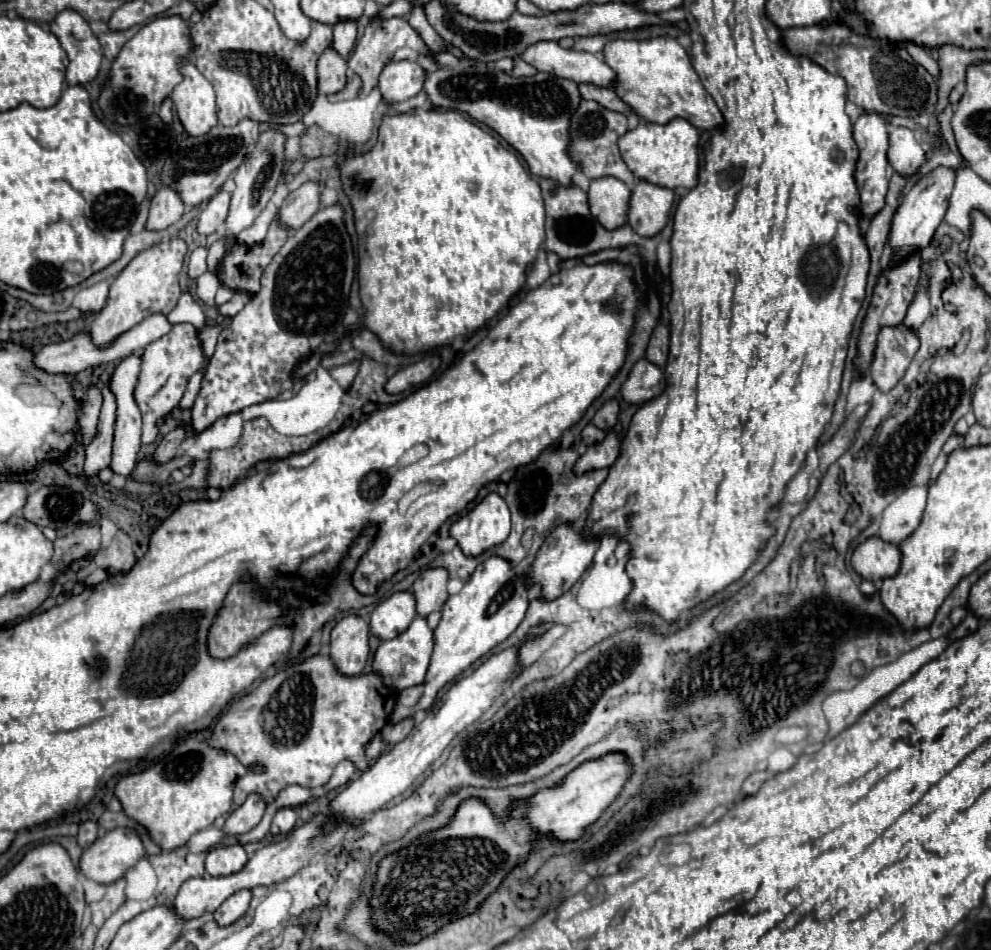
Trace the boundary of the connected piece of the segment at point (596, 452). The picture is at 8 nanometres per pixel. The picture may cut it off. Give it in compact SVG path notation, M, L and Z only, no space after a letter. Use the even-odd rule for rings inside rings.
M608 433L602 443L588 447L586 453L580 455L572 471L574 475L582 475L586 471L610 467L618 455L620 455L620 439L616 437L616 433Z

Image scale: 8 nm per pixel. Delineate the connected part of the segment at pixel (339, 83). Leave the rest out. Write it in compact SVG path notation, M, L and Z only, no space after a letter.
M328 47L318 59L318 93L334 95L346 85L346 59L340 57L332 47Z

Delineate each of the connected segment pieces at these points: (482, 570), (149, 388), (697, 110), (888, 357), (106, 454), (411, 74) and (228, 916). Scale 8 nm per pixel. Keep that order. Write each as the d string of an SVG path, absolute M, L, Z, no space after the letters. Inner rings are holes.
M490 557L476 567L460 593L448 597L442 619L434 629L434 651L424 683L408 687L396 695L396 705L390 721L398 723L406 717L414 717L416 711L428 711L438 691L466 671L474 661L500 645L522 623L528 609L528 585L526 575L514 575L508 561L502 557Z
M178 323L170 333L148 345L142 353L142 371L134 391L136 403L142 411L142 443L148 445L158 435L158 421L178 407L188 379L202 367L204 353L198 339L198 331L190 323Z
M672 37L652 39L614 39L604 47L604 61L616 73L616 95L648 123L668 123L674 117L690 121L698 129L714 129L722 125L722 113L714 99L706 93L700 77L692 69L686 49Z
M904 325L884 327L878 333L870 377L880 391L890 391L906 373L912 357L918 351L918 337Z
M104 387L104 405L98 419L98 431L92 443L86 447L86 461L84 461L84 475L96 477L102 469L110 465L112 453L112 425L116 421L116 401L108 387Z
M412 61L388 63L378 79L378 89L382 99L388 103L406 101L422 91L424 69Z
M240 889L236 891L232 897L228 897L216 911L214 911L214 919L218 921L218 925L226 927L232 925L234 921L238 921L250 907L252 901L252 893L248 889Z

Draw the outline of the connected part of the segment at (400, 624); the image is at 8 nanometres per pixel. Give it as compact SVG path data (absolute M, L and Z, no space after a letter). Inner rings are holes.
M400 591L382 601L370 615L370 635L380 641L400 635L416 617L416 601L410 591Z

